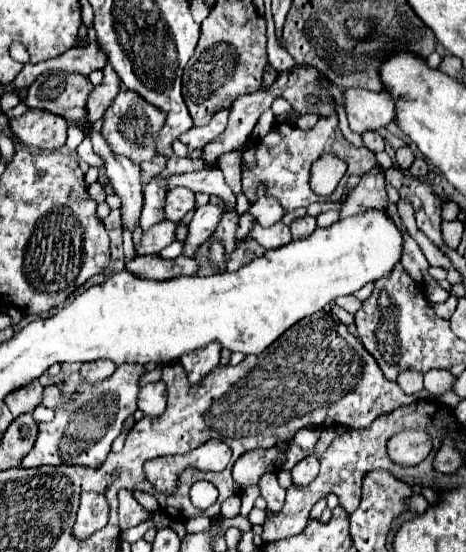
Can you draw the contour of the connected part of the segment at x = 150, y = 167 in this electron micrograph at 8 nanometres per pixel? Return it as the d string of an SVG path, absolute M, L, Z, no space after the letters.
M164 155L154 157L154 161L146 161L146 163L142 165L142 173L144 173L144 183L142 183L142 185L146 185L146 181L148 181L150 177L162 173L164 169L166 169L166 157L164 157Z

